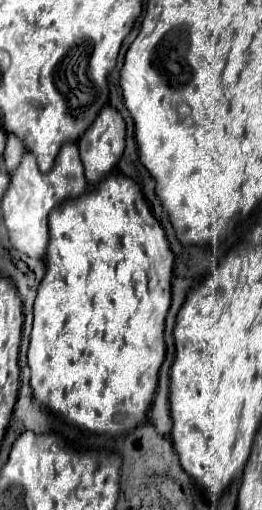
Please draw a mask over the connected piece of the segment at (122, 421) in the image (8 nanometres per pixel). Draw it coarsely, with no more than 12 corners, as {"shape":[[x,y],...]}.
{"shape":[[107,175],[49,217],[33,397],[147,419],[173,253]]}

